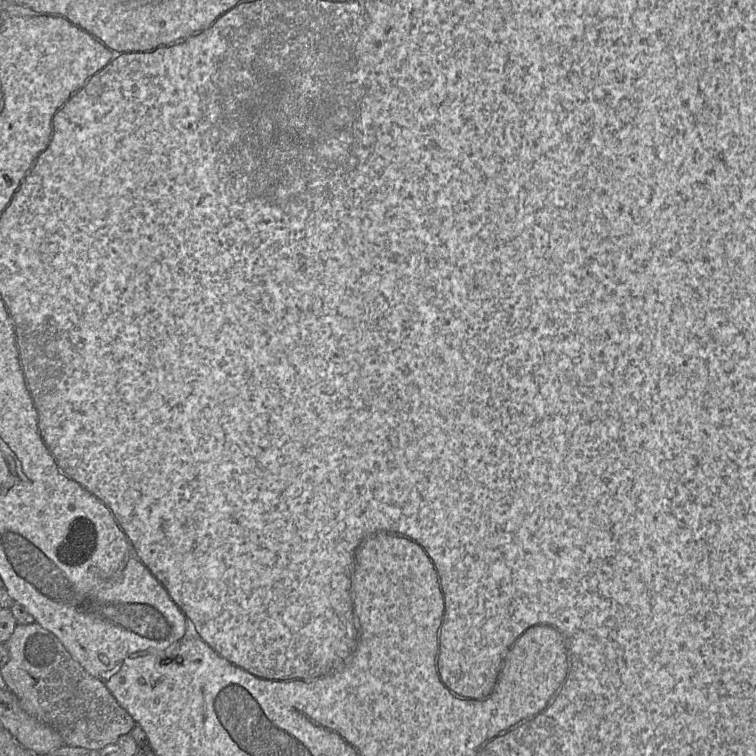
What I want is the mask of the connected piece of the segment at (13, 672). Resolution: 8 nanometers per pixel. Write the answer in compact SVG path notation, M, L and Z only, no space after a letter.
M37 622L17 624L6 645L9 649L9 661L1 669L6 689L17 697L24 711L55 729L66 745L99 751L107 745L115 744L120 736L129 734L134 729L136 722L119 705L103 682L87 673L61 641Z

